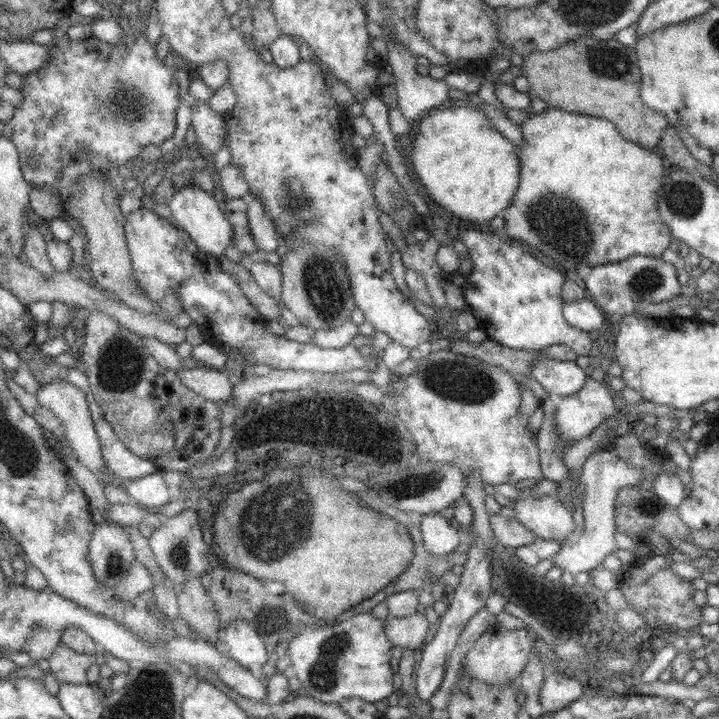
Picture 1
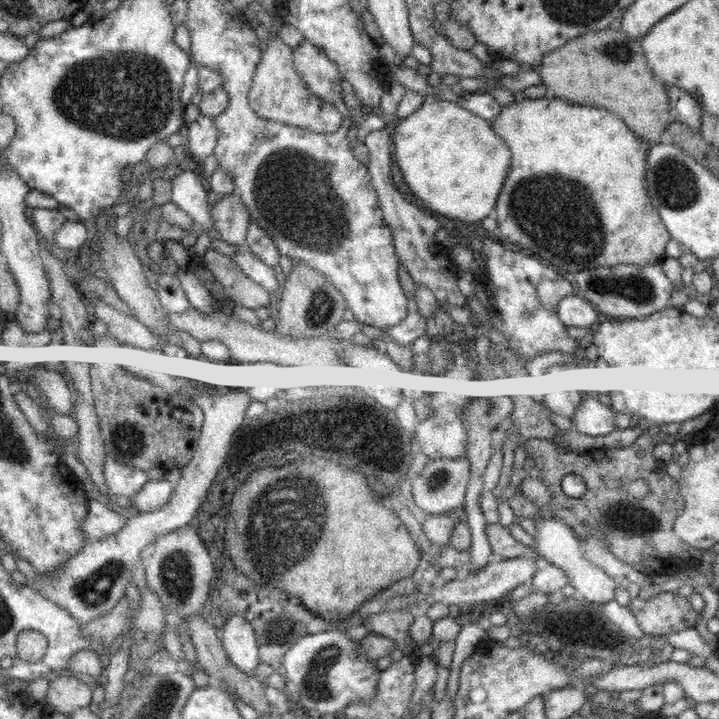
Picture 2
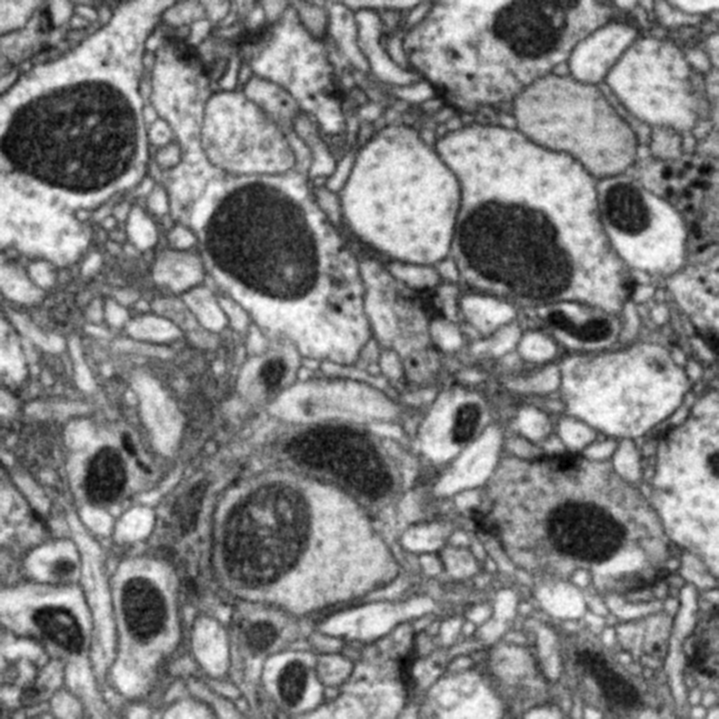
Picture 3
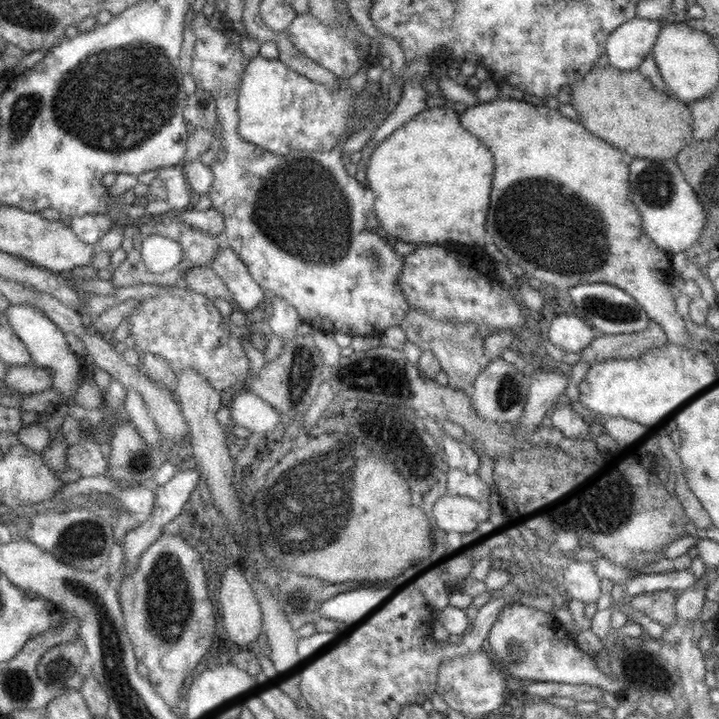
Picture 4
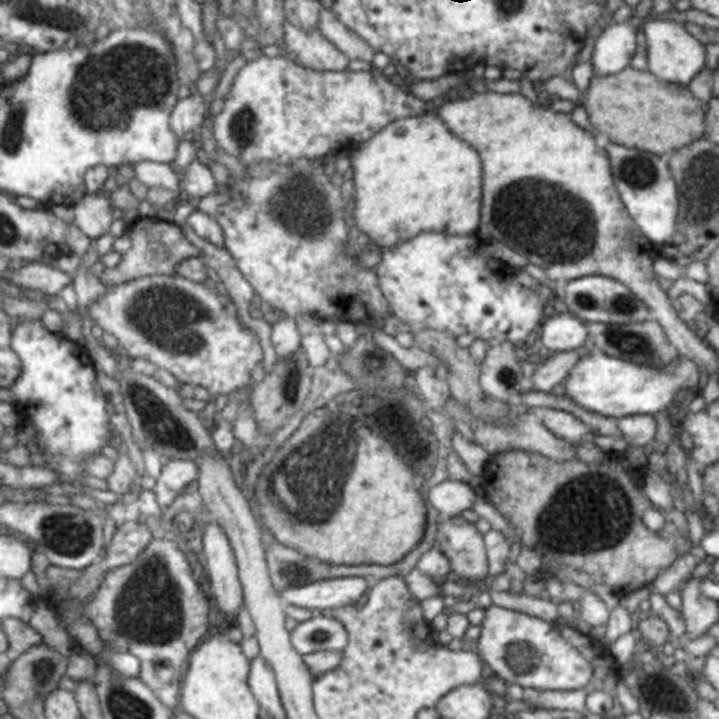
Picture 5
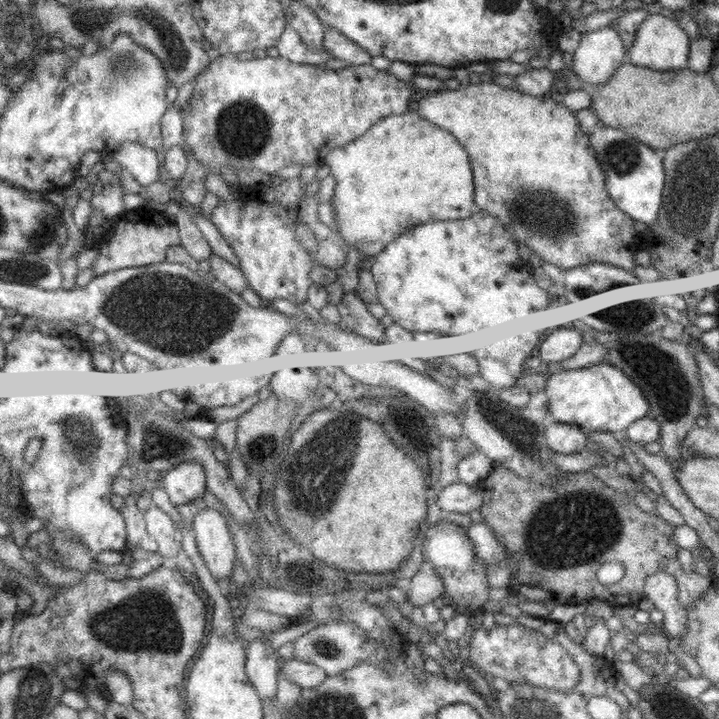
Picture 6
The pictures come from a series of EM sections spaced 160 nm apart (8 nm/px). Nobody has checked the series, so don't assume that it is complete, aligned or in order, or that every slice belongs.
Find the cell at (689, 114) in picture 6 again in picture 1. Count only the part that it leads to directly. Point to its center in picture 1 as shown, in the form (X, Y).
(599, 78)

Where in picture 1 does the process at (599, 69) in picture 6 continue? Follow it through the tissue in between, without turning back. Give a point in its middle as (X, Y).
(672, 8)

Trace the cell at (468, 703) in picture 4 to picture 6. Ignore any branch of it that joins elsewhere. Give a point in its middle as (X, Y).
(459, 718)

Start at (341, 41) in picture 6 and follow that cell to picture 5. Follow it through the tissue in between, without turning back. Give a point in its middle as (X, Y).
(353, 49)

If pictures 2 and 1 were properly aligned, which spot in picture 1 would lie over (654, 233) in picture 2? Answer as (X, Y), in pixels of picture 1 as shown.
(654, 241)

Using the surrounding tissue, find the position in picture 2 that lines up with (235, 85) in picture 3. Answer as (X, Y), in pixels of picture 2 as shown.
(277, 44)

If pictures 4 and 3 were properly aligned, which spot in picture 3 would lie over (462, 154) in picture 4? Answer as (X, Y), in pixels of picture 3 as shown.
(420, 178)

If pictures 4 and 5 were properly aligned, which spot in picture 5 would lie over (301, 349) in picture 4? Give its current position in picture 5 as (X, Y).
(296, 342)

